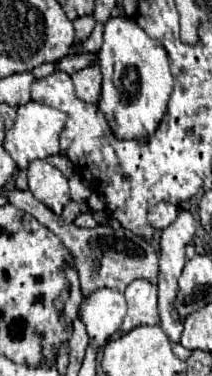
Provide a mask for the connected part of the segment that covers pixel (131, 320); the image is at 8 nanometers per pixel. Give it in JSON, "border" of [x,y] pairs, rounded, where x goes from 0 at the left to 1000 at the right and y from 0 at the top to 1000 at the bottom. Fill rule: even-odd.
{"border":[[[646,742],[590,769],[580,790],[599,801],[599,838],[590,838],[580,864],[561,870],[552,891],[590,891],[656,864],[741,864],[750,859],[731,758],[712,758],[684,742]]]}

